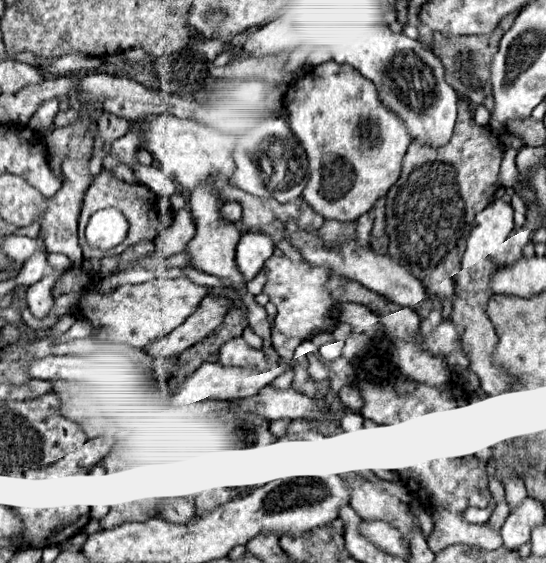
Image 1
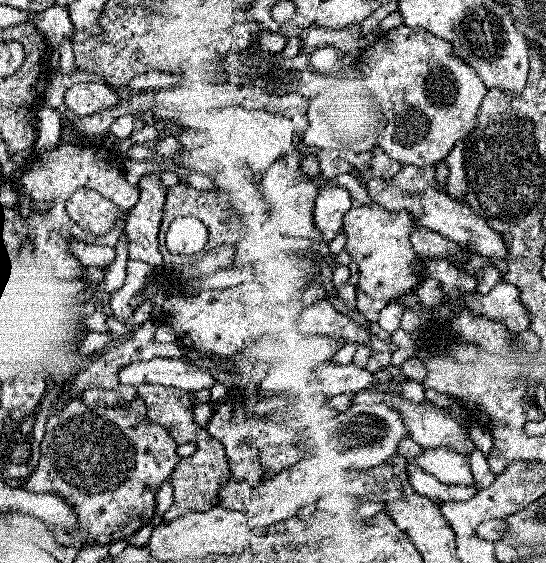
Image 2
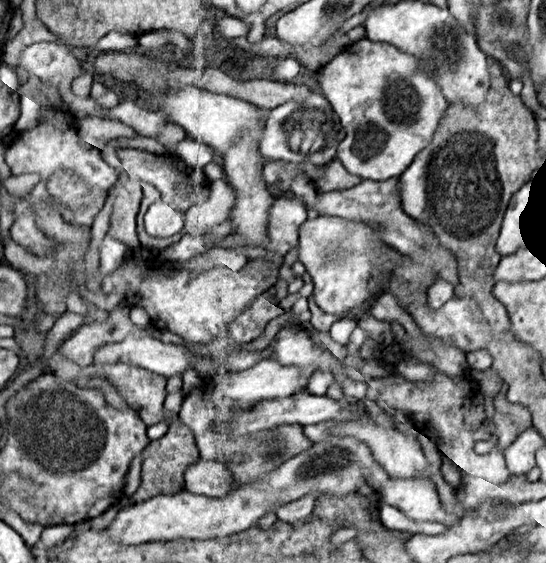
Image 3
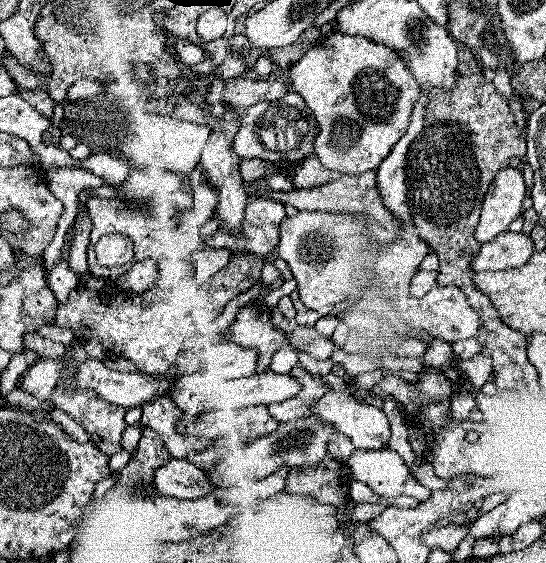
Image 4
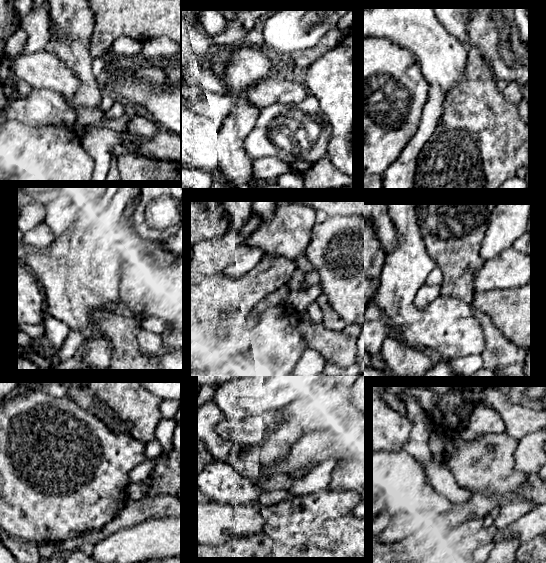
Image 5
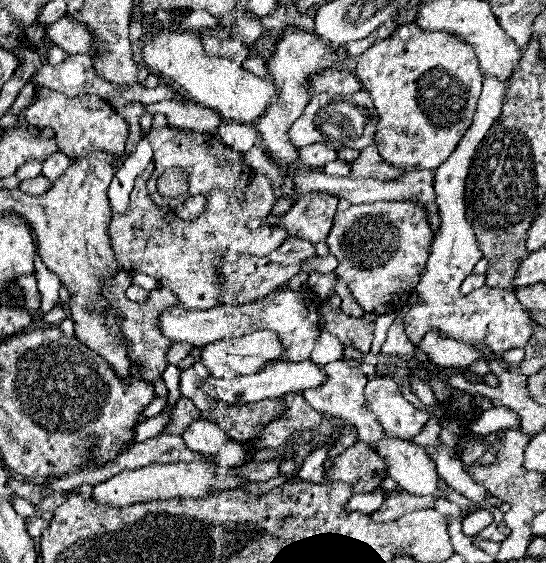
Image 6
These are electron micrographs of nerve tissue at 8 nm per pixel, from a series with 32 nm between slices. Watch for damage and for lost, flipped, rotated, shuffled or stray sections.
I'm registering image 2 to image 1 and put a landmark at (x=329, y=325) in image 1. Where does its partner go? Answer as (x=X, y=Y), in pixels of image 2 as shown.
(x=412, y=283)

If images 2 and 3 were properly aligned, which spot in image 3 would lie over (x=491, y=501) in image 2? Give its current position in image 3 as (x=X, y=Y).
(x=459, y=536)

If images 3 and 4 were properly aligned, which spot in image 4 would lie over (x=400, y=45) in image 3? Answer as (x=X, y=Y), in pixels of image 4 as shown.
(x=371, y=37)

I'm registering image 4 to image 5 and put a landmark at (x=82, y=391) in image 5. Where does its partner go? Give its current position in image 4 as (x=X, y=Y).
(x=45, y=406)

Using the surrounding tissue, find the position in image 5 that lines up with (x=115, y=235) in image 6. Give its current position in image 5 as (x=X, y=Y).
(x=123, y=280)

